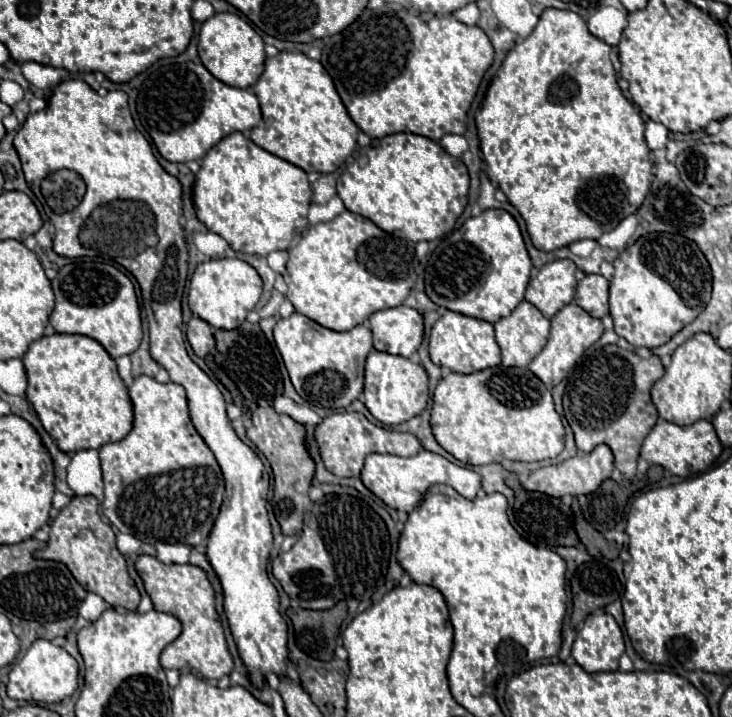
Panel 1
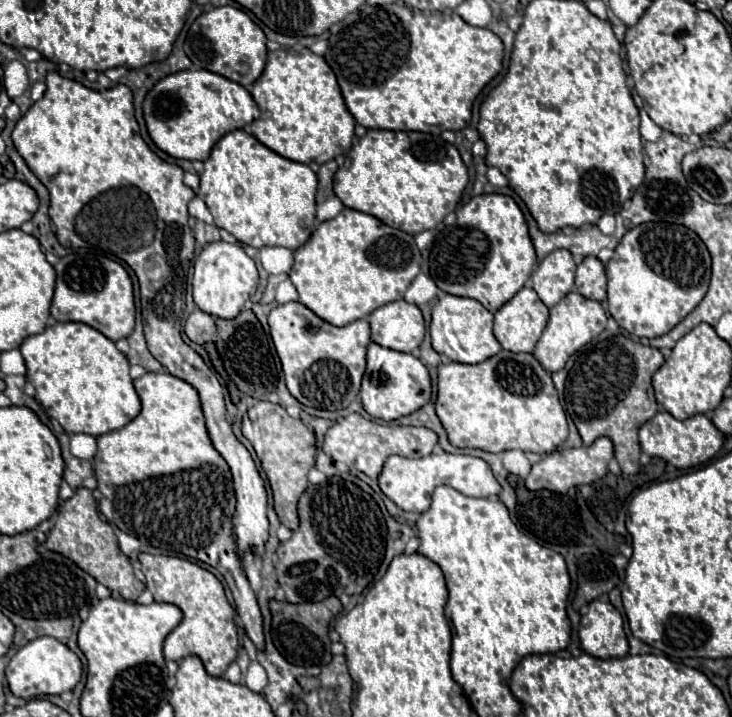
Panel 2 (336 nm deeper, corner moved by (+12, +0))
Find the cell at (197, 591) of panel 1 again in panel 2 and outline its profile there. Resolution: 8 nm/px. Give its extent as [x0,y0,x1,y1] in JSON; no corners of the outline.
[138,555,238,677]

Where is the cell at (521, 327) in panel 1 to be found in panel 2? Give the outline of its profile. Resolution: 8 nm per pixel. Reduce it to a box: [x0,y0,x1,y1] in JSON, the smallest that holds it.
[494,285,548,353]

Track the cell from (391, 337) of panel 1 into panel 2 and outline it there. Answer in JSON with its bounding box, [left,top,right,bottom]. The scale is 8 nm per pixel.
[368,299,426,353]

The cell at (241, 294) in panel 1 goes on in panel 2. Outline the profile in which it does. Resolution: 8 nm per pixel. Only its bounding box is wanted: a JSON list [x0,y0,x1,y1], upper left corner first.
[192,241,258,319]

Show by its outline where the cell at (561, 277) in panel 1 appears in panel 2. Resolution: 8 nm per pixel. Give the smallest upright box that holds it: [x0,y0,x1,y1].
[530,249,576,307]

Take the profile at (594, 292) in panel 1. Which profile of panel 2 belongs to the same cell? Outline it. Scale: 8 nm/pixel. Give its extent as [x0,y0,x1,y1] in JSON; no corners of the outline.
[576,257,606,301]

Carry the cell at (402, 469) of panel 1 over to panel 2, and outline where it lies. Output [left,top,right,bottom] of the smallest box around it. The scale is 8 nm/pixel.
[378,451,500,513]

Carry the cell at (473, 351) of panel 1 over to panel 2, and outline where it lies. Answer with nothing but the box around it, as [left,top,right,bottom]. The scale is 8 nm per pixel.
[430,295,500,365]

